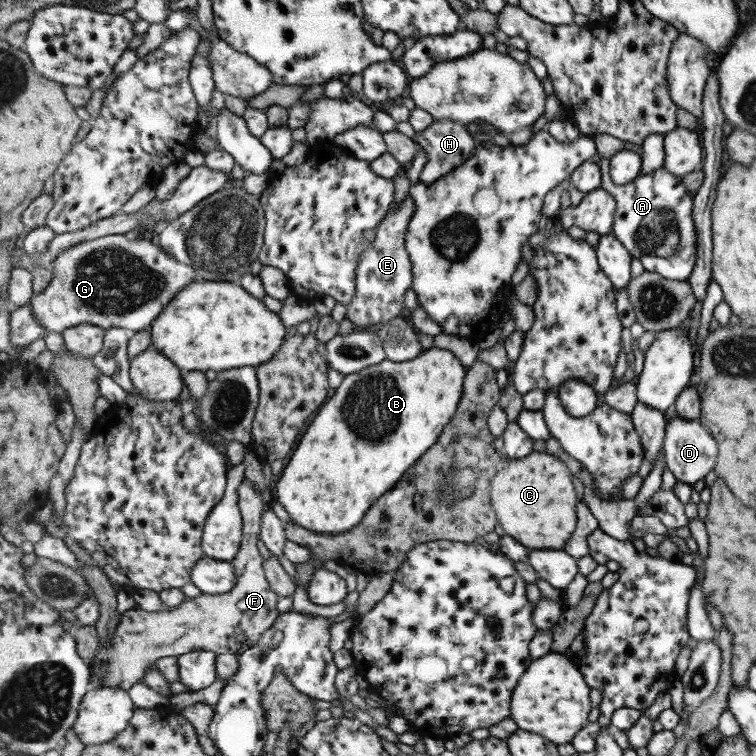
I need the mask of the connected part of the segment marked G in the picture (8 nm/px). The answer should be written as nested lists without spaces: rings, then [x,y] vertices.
[[[111,234],[83,241],[63,250],[50,267],[53,268],[54,278],[41,294],[32,298],[31,305],[47,332],[58,333],[77,325],[95,325],[106,331],[109,328],[127,328],[136,334],[158,320],[159,314],[177,297],[181,288],[198,280],[194,267],[173,257],[161,245],[155,246],[149,236],[135,239],[125,234]]]

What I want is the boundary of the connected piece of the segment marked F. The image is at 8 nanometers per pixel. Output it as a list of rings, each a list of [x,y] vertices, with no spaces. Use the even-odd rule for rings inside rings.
[[[247,481],[240,487],[239,497],[244,520],[244,535],[242,548],[239,549],[238,557],[232,562],[235,566],[235,573],[238,574],[235,588],[227,594],[201,593],[194,598],[187,598],[183,604],[168,610],[147,612],[147,610],[135,606],[135,608],[123,613],[122,621],[113,635],[111,646],[100,645],[96,658],[90,660],[91,670],[92,666],[95,666],[99,676],[103,676],[103,680],[105,680],[105,687],[119,687],[129,691],[129,688],[133,688],[137,682],[141,682],[146,677],[147,670],[151,670],[153,666],[156,667],[158,660],[167,656],[181,657],[198,650],[217,654],[243,654],[243,652],[253,648],[259,642],[259,638],[275,624],[275,620],[279,618],[280,614],[279,596],[266,577],[263,556],[259,550],[263,514],[270,505],[270,499],[268,499],[267,493],[260,492],[258,488]]]

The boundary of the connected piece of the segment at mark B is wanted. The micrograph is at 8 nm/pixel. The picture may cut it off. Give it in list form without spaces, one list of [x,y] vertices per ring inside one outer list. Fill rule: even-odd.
[[[431,346],[413,360],[405,362],[395,362],[385,359],[383,362],[367,367],[361,372],[346,375],[341,386],[334,392],[333,396],[320,408],[312,418],[308,426],[307,433],[300,439],[298,445],[289,456],[290,462],[286,465],[276,486],[275,500],[281,503],[284,510],[289,514],[289,518],[297,522],[307,530],[313,530],[317,533],[343,533],[354,529],[366,517],[367,511],[375,505],[385,494],[393,491],[395,486],[406,476],[409,471],[437,442],[441,434],[450,425],[451,419],[458,412],[458,406],[462,400],[464,385],[469,368],[465,366],[454,351],[443,349],[442,347]]]

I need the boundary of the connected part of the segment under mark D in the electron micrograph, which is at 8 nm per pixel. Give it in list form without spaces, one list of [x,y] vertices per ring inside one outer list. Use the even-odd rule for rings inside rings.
[[[677,414],[666,424],[664,458],[676,480],[694,486],[697,480],[701,480],[713,468],[713,462],[717,462],[715,454],[717,454],[715,440],[696,419],[684,419]]]

